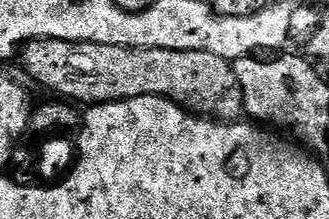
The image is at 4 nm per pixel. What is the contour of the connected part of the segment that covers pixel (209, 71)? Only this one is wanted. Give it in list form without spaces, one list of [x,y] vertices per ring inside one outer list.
[[[42,37],[38,41],[27,41],[21,46],[21,53],[22,69],[36,84],[43,85],[54,92],[51,94],[74,103],[86,101],[85,104],[91,106],[137,97],[165,97],[168,101],[175,101],[188,113],[215,121],[234,123],[244,113],[244,95],[240,79],[236,79],[233,64],[220,55],[212,55],[207,49],[133,49],[119,45]]]

